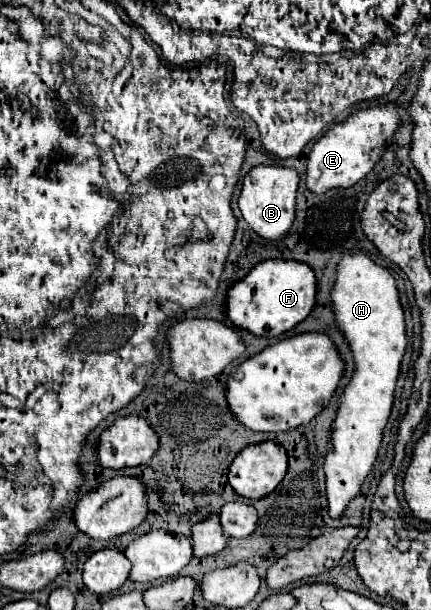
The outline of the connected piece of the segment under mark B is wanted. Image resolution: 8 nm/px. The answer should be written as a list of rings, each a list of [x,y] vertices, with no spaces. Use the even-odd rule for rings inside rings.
[[[254,166],[242,182],[242,194],[238,198],[240,212],[246,224],[264,240],[282,238],[294,222],[296,208],[296,190],[298,190],[298,172],[292,168],[280,166]]]

